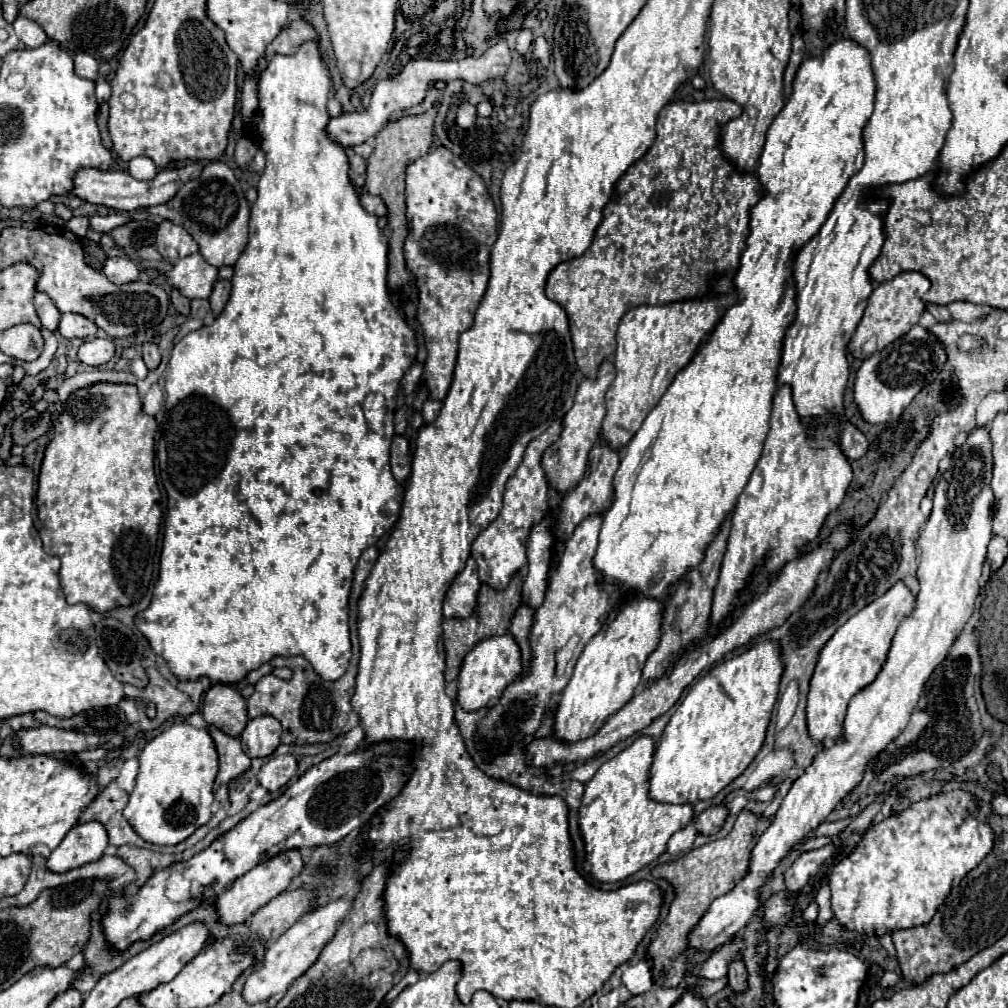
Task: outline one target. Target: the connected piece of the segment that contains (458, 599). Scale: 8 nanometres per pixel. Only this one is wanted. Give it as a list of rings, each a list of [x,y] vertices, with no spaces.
[[[468,558],[466,568],[452,580],[446,598],[444,598],[444,618],[468,618],[476,606],[476,594],[480,590],[480,580],[478,580],[478,570],[474,558]]]

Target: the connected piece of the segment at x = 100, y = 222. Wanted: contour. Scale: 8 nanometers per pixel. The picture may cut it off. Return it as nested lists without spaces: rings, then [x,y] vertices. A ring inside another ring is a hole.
[[[108,214],[108,216],[92,216],[90,218],[90,228],[100,232],[100,234],[106,234],[110,230],[114,230],[116,226],[122,226],[128,222],[128,216],[124,214]]]

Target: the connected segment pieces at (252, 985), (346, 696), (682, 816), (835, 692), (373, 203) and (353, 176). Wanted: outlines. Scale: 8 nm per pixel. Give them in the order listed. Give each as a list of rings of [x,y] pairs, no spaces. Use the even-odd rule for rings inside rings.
[[[338,898],[338,900],[330,902],[328,906],[322,906],[322,908],[314,910],[314,912],[304,914],[290,930],[286,930],[272,946],[268,946],[262,966],[256,968],[248,976],[248,980],[246,980],[244,988],[242,988],[244,1000],[254,1006],[258,1002],[268,1000],[272,994],[286,992],[292,986],[292,982],[296,978],[300,978],[316,962],[322,948],[334,938],[334,932],[336,932],[338,924],[342,922],[342,918],[348,914],[350,906],[352,906],[350,898]]]
[[[354,646],[354,654],[346,674],[334,682],[322,680],[310,662],[302,656],[276,656],[270,660],[272,666],[288,666],[294,674],[290,680],[280,680],[272,674],[258,680],[254,686],[254,694],[248,698],[248,718],[256,718],[262,714],[274,716],[282,724],[282,744],[322,744],[330,742],[336,736],[346,734],[354,726],[358,726],[358,716],[350,706],[350,698],[354,694],[356,670],[358,670],[358,646]]]
[[[640,736],[630,748],[604,762],[596,776],[586,784],[578,814],[578,828],[586,850],[582,870],[600,884],[626,880],[654,862],[666,852],[672,834],[686,828],[694,818],[692,806],[650,802],[646,794],[646,774],[650,772],[652,754],[654,740],[650,736]]]
[[[904,582],[894,584],[882,598],[876,598],[868,606],[864,606],[858,614],[854,614],[846,624],[842,624],[830,642],[822,648],[808,692],[808,706],[806,706],[806,724],[808,734],[814,742],[822,742],[826,738],[840,740],[844,736],[844,718],[848,702],[854,694],[870,686],[874,678],[880,674],[890,642],[904,618],[914,612],[914,598]]]
[[[364,192],[364,194],[360,196],[360,204],[364,206],[366,212],[370,212],[370,214],[374,214],[374,216],[378,216],[378,218],[388,214],[388,210],[386,210],[386,206],[384,206],[384,202],[382,202],[380,196],[374,196],[374,194]]]
[[[346,148],[346,154],[350,158],[350,180],[356,188],[362,188],[366,184],[366,160],[354,154],[352,148]]]

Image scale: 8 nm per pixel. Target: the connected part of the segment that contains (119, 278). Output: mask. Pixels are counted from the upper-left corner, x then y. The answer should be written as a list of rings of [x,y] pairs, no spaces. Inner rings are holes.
[[[116,256],[116,258],[108,258],[104,262],[104,268],[102,268],[104,276],[112,282],[112,284],[126,284],[126,282],[134,282],[138,280],[138,266],[130,260],[130,258],[124,258],[124,256]]]

